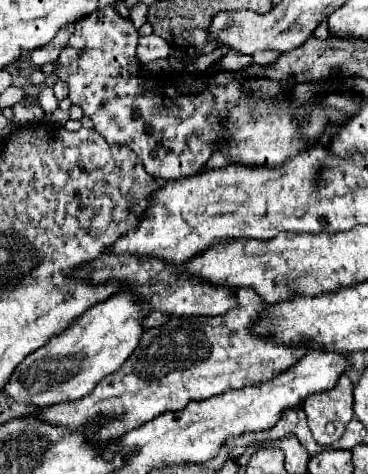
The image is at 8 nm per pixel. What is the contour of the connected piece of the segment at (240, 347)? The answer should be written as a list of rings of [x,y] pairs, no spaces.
[[[237,288],[235,298],[237,308],[221,316],[171,318],[171,322],[163,326],[145,330],[127,362],[117,372],[103,378],[91,394],[73,402],[41,408],[37,418],[69,430],[85,428],[91,444],[101,444],[121,438],[125,432],[167,410],[183,410],[191,400],[269,382],[311,350],[309,344],[283,344],[257,332],[259,318],[269,304],[255,290]]]

